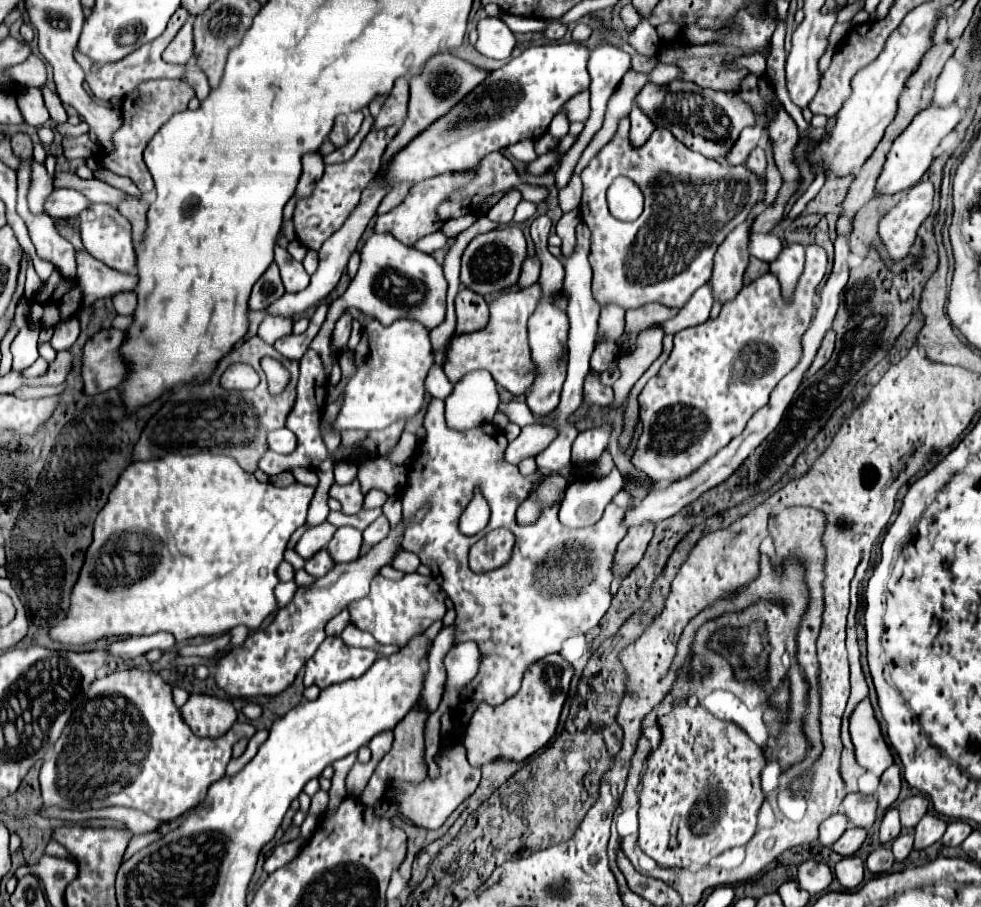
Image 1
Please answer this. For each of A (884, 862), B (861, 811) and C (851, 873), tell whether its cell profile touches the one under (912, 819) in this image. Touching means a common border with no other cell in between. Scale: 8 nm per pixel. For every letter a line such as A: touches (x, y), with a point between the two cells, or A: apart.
A: apart
B: apart
C: apart

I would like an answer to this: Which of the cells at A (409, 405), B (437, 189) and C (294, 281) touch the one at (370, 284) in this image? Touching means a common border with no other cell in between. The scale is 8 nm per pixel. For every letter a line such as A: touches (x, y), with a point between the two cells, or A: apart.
A: touches (400, 318)
B: touches (393, 238)
C: apart

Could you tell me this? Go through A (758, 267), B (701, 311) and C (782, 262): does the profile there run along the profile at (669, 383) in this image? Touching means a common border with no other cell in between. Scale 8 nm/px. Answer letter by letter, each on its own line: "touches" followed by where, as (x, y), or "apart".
A: touches (755, 279)
B: touches (691, 326)
C: touches (798, 283)

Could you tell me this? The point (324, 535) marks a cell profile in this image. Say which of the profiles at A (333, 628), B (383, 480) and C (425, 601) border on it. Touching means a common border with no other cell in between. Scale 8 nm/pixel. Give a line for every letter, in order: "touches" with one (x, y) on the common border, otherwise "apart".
A: apart
B: apart
C: apart

